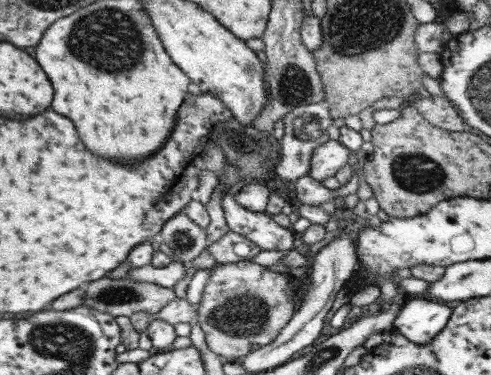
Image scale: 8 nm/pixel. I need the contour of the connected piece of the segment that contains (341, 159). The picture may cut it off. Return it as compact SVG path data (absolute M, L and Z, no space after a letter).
M329 139L314 148L308 175L319 182L335 176L336 172L348 164L352 151L338 140Z

